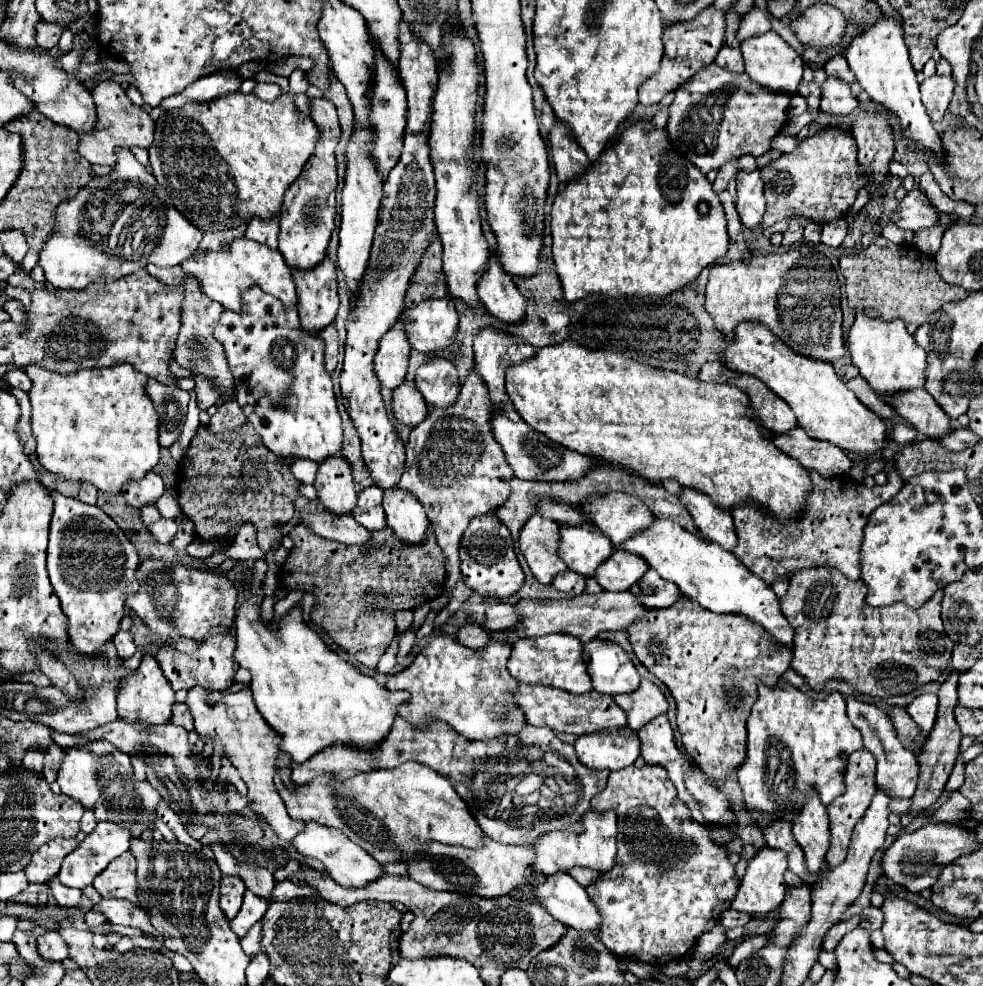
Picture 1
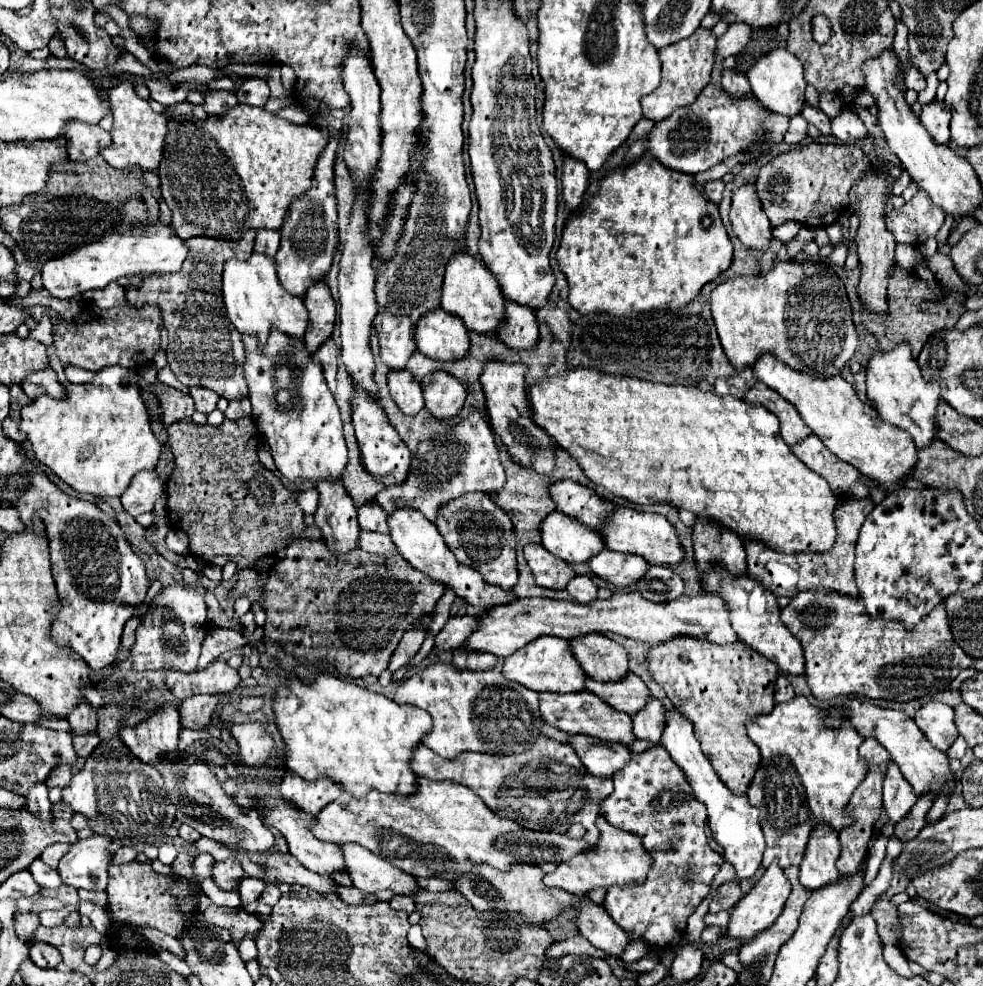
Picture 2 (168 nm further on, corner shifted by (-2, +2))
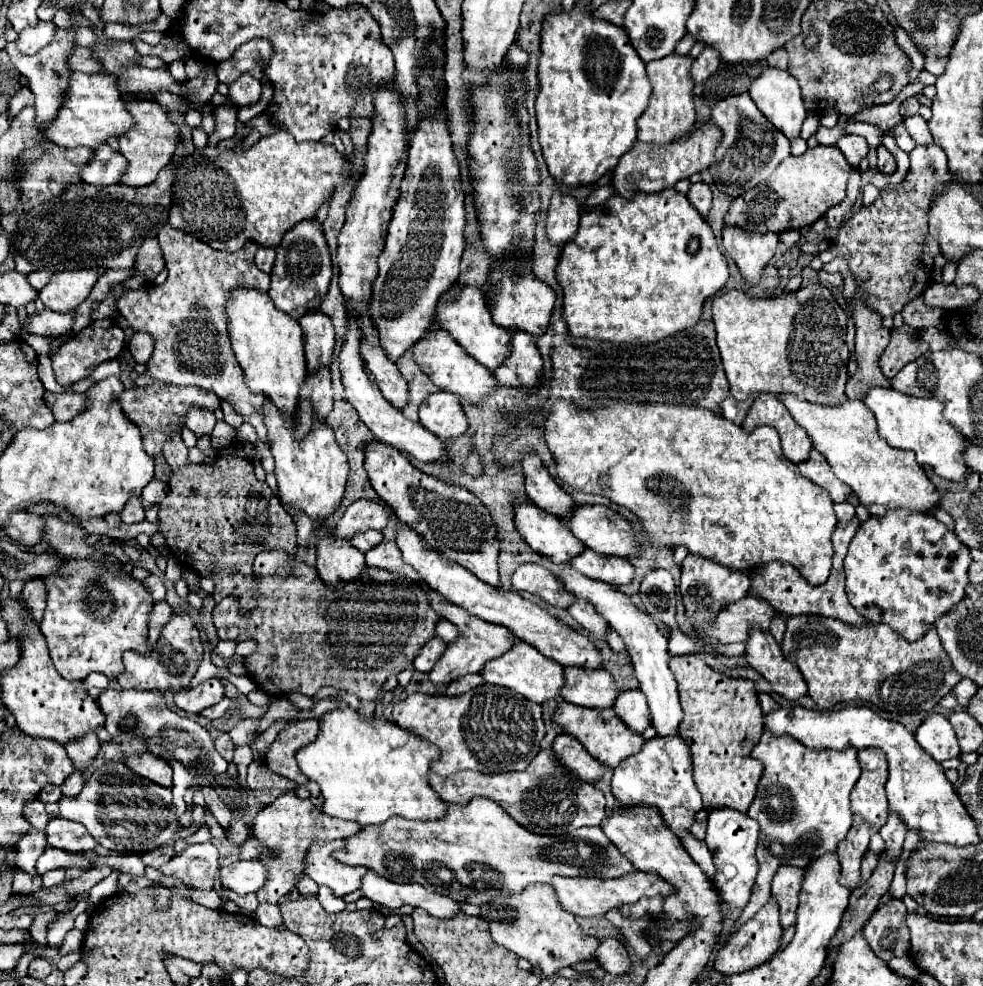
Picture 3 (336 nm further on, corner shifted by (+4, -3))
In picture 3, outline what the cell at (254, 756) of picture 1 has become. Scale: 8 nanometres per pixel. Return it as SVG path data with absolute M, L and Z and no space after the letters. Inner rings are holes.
M340 840L326 842L326 844L312 844L308 848L308 858L304 858L304 872L316 882L326 884L332 888L336 896L346 896L360 888L360 878L364 876L364 868L360 866L346 866L330 856L332 850L342 846Z

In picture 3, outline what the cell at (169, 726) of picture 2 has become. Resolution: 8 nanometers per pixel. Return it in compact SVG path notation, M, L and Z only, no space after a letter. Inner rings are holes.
M148 750L128 756L126 766L132 772L146 778L146 780L152 780L160 786L172 786L172 768L170 768L170 764L166 764L162 758L158 758L154 754L148 754Z

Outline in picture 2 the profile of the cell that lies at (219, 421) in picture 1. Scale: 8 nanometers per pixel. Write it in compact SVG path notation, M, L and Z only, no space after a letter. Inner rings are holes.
M236 399L230 401L228 409L226 409L226 417L228 419L240 419L240 417L250 417L252 415L252 407L248 399Z

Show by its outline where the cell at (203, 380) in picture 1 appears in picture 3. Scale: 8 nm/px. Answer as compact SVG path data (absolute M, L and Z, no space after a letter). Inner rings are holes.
M194 406L192 410L188 410L184 424L186 424L196 436L204 436L204 434L210 434L210 432L212 432L212 428L214 428L214 424L216 424L216 418L214 418L214 412L212 412L212 410Z

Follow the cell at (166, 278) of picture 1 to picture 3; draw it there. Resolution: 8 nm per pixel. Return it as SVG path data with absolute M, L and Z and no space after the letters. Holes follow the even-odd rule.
M162 226L160 234L158 234L158 242L160 248L166 256L166 269L168 278L162 286L154 286L154 284L144 284L140 290L126 290L120 298L118 298L118 310L120 314L128 320L128 324L134 330L144 330L148 334L152 334L154 338L154 354L148 360L148 374L160 382L168 382L174 386L200 386L204 390L212 390L220 400L226 400L234 406L234 410L238 414L244 416L244 422L250 422L260 440L266 442L266 428L262 424L262 412L260 406L264 404L264 396L262 394L252 394L252 390L248 390L246 382L244 382L244 372L240 370L232 346L230 346L230 338L228 338L228 330L226 330L226 312L224 312L224 304L226 304L226 294L230 294L236 286L254 286L258 290L268 290L270 288L270 274L264 274L256 268L254 264L254 252L258 248L256 242L246 242L240 250L236 252L218 252L212 250L208 244L200 242L198 238L178 232L172 226Z

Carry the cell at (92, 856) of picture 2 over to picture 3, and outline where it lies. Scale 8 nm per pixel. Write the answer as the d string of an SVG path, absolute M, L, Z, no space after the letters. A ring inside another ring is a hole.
M50 870L48 874L42 876L42 886L44 886L44 888L60 886L64 880L66 880L66 870Z

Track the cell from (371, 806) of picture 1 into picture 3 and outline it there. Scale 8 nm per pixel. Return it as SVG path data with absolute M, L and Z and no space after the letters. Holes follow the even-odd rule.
M472 798L464 806L446 804L446 816L438 820L406 820L400 816L388 818L380 826L366 826L358 834L344 838L344 848L332 852L338 862L350 866L366 866L392 882L418 882L434 892L442 892L444 884L456 884L464 888L466 896L454 896L456 902L482 904L490 902L492 896L478 888L474 880L474 896L468 896L472 878L468 876L470 864L484 864L502 876L500 888L520 892L532 882L550 884L554 874L560 876L602 876L614 878L636 870L612 842L604 836L600 826L578 828L566 836L540 836L528 832L512 816L488 798ZM434 864L442 864L452 870L450 880L442 880L434 874Z

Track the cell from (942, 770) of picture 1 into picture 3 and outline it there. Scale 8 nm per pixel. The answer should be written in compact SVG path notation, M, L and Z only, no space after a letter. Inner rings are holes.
M882 852L880 862L878 862L874 874L870 876L870 880L864 886L854 888L850 894L850 906L842 918L842 924L836 932L836 936L830 942L830 946L832 946L830 960L834 960L834 950L842 942L850 940L856 932L860 932L864 928L868 918L874 914L878 900L888 892L892 878L894 878L894 864L892 864L892 860L888 860L886 852Z

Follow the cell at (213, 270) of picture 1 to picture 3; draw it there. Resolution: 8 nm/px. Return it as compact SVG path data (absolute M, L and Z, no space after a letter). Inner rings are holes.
M238 286L232 290L226 302L228 334L232 340L232 350L240 368L246 374L246 384L252 392L262 392L272 398L272 402L284 410L284 418L292 414L300 396L300 384L306 374L302 330L298 320L278 310L268 296L250 286Z

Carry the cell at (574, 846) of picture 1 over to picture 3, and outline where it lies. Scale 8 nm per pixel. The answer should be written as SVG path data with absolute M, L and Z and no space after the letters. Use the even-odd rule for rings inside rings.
M632 872L620 878L592 878L592 876L590 878L584 878L584 876L562 878L562 876L556 876L552 878L552 888L556 892L558 902L576 916L602 916L610 908L618 908L620 904L632 904L640 900L642 896L656 896L656 894L668 896L674 892L672 886L664 882L656 872Z

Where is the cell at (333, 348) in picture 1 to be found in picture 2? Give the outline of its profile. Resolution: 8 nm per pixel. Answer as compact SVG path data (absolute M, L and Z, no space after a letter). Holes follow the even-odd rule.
M326 341L316 355L312 355L312 361L322 365L326 383L330 391L336 391L336 369L338 369L338 349L334 345L334 341Z

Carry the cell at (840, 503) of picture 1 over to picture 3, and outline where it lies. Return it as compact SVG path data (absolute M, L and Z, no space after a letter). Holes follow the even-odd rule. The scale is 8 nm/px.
M854 516L850 522L836 524L836 530L832 532L832 546L834 546L834 558L832 558L832 570L830 576L824 584L820 586L812 586L810 582L804 582L802 574L798 574L798 570L794 566L788 566L784 562L768 562L768 566L760 566L760 570L752 570L750 580L750 594L764 598L766 602L772 602L772 606L776 606L776 610L780 610L784 616L796 616L796 614L822 614L822 616L830 616L830 618L838 618L846 624L868 624L866 618L862 618L852 604L848 602L846 596L846 588L844 588L844 576L842 576L842 568L844 568L844 558L848 552L848 544L854 538L856 530L858 530L860 522Z

